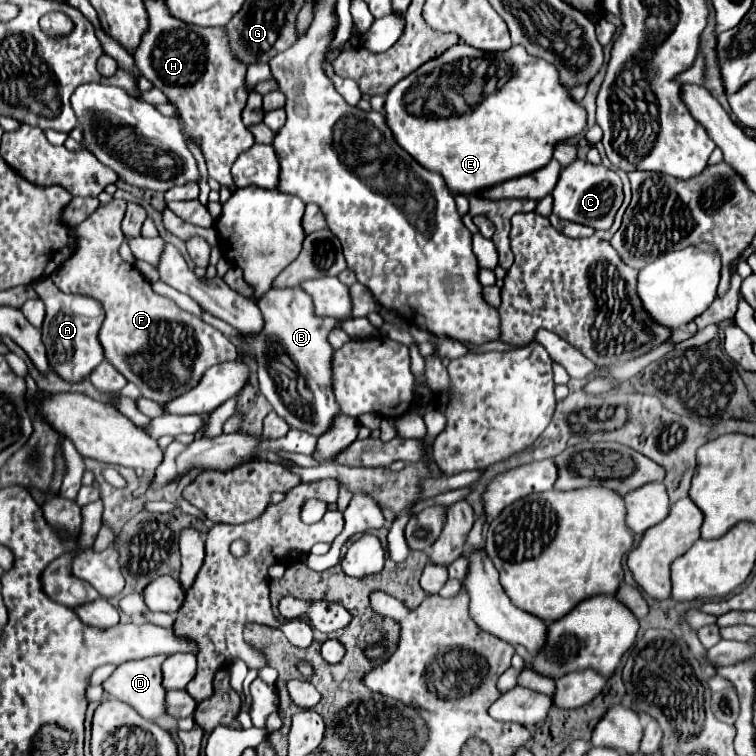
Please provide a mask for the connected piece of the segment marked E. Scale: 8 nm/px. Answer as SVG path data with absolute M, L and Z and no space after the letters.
M459 42L389 90L385 96L385 120L395 142L423 168L441 174L451 194L471 196L543 168L551 160L557 142L563 142L585 128L587 114L559 84L557 68L531 56L523 46L511 46L509 52L481 52Z

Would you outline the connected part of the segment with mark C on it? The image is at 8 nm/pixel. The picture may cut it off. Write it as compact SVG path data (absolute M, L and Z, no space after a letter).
M575 160L561 170L559 182L553 190L553 198L553 214L561 216L563 220L585 224L595 230L609 230L619 206L623 204L621 178L617 176L617 172L605 168L603 164L595 166L591 162Z

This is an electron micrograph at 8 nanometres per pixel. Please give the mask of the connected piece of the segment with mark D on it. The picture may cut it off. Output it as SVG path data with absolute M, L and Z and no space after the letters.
M149 656L143 660L133 660L133 662L125 662L119 664L117 670L103 682L103 690L107 696L117 698L121 702L131 704L133 710L137 710L143 718L147 720L155 720L157 716L165 714L163 710L163 700L165 700L165 690L161 686L161 664L167 656Z

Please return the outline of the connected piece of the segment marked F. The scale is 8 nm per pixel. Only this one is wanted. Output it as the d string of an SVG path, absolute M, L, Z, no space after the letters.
M115 198L75 226L77 252L61 264L61 270L53 272L53 282L65 294L91 296L103 304L105 320L99 330L99 342L105 350L105 360L129 382L135 382L145 398L165 404L175 394L191 390L207 368L239 360L239 352L217 328L181 310L171 298L159 296L143 274L119 256L119 246L125 240L121 232L125 204L125 200Z

